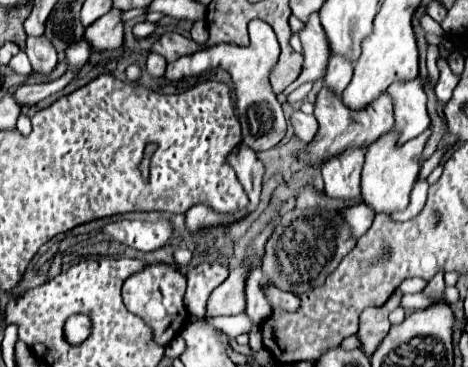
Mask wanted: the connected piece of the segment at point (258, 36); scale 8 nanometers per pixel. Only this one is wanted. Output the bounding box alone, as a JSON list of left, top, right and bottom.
[164,19,286,153]

